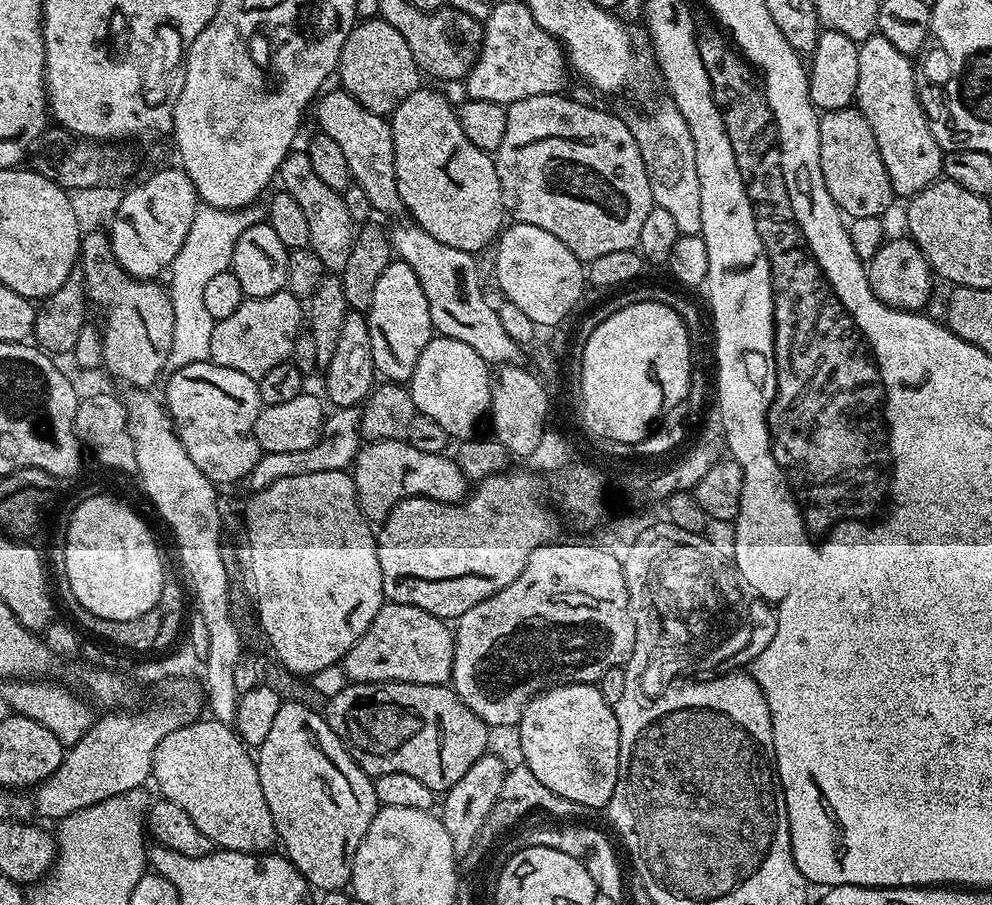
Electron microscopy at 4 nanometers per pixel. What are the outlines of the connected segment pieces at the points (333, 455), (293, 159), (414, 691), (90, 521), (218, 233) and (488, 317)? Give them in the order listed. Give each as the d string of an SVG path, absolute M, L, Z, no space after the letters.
M359 407L335 409L325 419L324 429L320 432L318 442L314 442L314 446L309 446L307 450L281 450L278 454L263 453L258 458L254 470L250 470L250 474L246 477L246 484L252 487L253 493L258 493L274 486L274 482L278 482L282 478L298 478L298 474L322 474L323 472L343 472L351 469L356 455L360 453L362 447L361 415Z
M304 150L289 152L280 167L278 184L283 191L290 194L290 198L294 198L294 202L298 202L298 206L302 206L306 223L310 225L308 248L318 256L323 271L328 274L344 272L358 228L353 224L350 213L346 211L343 195L330 190L330 186L326 186L326 182L322 182L322 178L318 178L314 166L310 166L307 151Z
M389 680L383 684L357 684L350 682L338 694L327 701L326 719L330 730L346 746L354 762L362 771L375 778L386 774L410 774L430 786L433 792L443 794L489 751L488 725L458 698L458 694L448 684L411 684Z
M99 494L88 498L80 505L71 509L72 517L68 520L68 533L65 534L63 540L63 548L65 550L65 564L62 576L68 579L66 585L67 591L74 594L74 598L78 598L78 602L82 602L82 606L86 606L86 610L90 610L90 614L94 614L98 618L106 618L107 620L129 620L130 618L138 618L142 614L146 614L146 610L150 610L158 602L158 598L162 594L162 586L166 583L164 576L164 560L160 557L160 548L156 545L156 540L152 537L152 532L148 529L148 524L131 508L128 504L123 504L120 500L115 500L112 496Z
M205 204L196 210L193 225L190 226L190 231L182 244L182 249L178 252L178 257L172 263L168 274L168 278L170 278L170 282L168 282L169 295L172 298L175 314L174 342L170 346L170 354L168 355L169 369L175 370L208 359L210 334L214 330L216 321L210 318L206 305L203 304L203 291L206 288L206 283L214 278L214 274L229 271L233 258L234 243L241 236L243 230L248 229L250 225L259 223L260 216L255 210L256 208L252 206L244 209L224 209L210 207Z
M407 223L391 229L392 251L408 263L414 274L418 274L418 282L422 282L422 294L426 294L426 302L430 306L433 329L441 336L466 342L466 346L471 346L490 366L519 361L521 345L516 344L510 334L506 334L502 322L498 322L496 308L488 305L488 300L480 289L477 257L466 250L454 250L454 246L445 246L443 242L438 242L438 238L430 238L430 234L417 228L415 223Z

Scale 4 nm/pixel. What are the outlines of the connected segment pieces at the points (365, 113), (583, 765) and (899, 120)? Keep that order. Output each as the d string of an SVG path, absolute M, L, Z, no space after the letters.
M339 91L321 95L315 101L316 128L342 146L342 154L350 166L353 181L370 198L373 209L380 212L400 212L402 205L398 194L398 182L394 174L394 138L392 125L387 119L362 106L349 92Z
M560 684L557 688L548 688L532 697L524 707L524 713L518 725L520 731L520 752L522 763L534 770L534 778L544 783L554 794L578 802L585 810L603 809L614 794L618 782L620 765L620 731L618 718L613 705L602 698L595 684Z
M879 34L866 38L860 44L858 90L854 104L866 122L870 122L870 130L874 130L882 162L890 174L893 193L903 198L917 196L923 188L941 179L945 154L930 130L924 107L920 105L912 63L906 54L902 54L902 50L886 42L886 38Z

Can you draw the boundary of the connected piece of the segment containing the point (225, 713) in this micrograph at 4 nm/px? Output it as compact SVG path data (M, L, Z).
M132 390L129 393L129 396L123 397L123 402L128 408L128 429L136 447L134 450L135 475L140 476L140 484L144 487L145 494L152 499L157 514L168 523L168 528L172 531L173 538L176 539L176 552L180 555L180 564L184 567L189 582L192 583L193 594L196 595L195 611L202 618L202 622L206 622L206 634L210 637L210 646L202 658L202 664L204 664L202 691L206 708L211 719L223 724L232 724L236 719L236 707L240 701L240 693L234 686L234 666L238 666L242 649L240 649L240 632L236 629L235 622L231 620L232 604L228 601L228 568L224 565L224 552L220 549L220 504L216 501L218 488L212 481L206 479L202 470L194 466L194 462L190 462L165 405L157 397L156 401L151 396L153 394L151 391Z

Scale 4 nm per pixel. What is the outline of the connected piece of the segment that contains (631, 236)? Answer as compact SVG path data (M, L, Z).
M568 94L522 98L507 109L506 134L502 134L502 146L494 153L507 215L515 223L538 226L554 234L581 262L614 254L614 250L635 249L646 214L654 205L650 179L629 121L571 100Z

